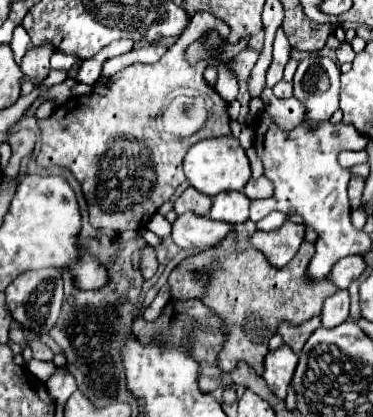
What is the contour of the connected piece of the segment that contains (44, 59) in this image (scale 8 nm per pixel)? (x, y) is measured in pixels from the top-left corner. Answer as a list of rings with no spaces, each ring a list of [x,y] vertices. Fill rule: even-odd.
[[[41,46],[41,48],[31,48],[21,64],[21,72],[25,78],[33,80],[35,84],[41,84],[47,74],[49,74],[49,58],[51,58],[53,50],[49,46]]]

